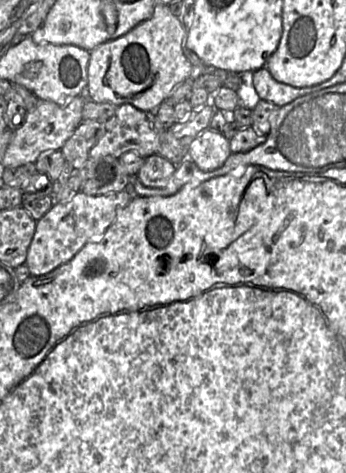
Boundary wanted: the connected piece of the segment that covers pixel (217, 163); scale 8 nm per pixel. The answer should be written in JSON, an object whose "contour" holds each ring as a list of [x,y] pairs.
{"contour":[[[206,129],[188,146],[188,157],[203,171],[213,171],[222,167],[232,151],[230,140],[221,132]]]}

